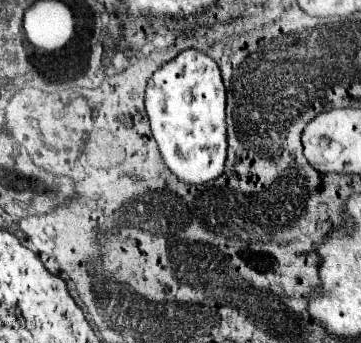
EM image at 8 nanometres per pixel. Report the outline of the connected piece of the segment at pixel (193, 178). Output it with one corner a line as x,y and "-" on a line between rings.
183,50
147,80
145,110
167,168
187,184
203,184
223,174
227,157
226,88
219,66
199,50

